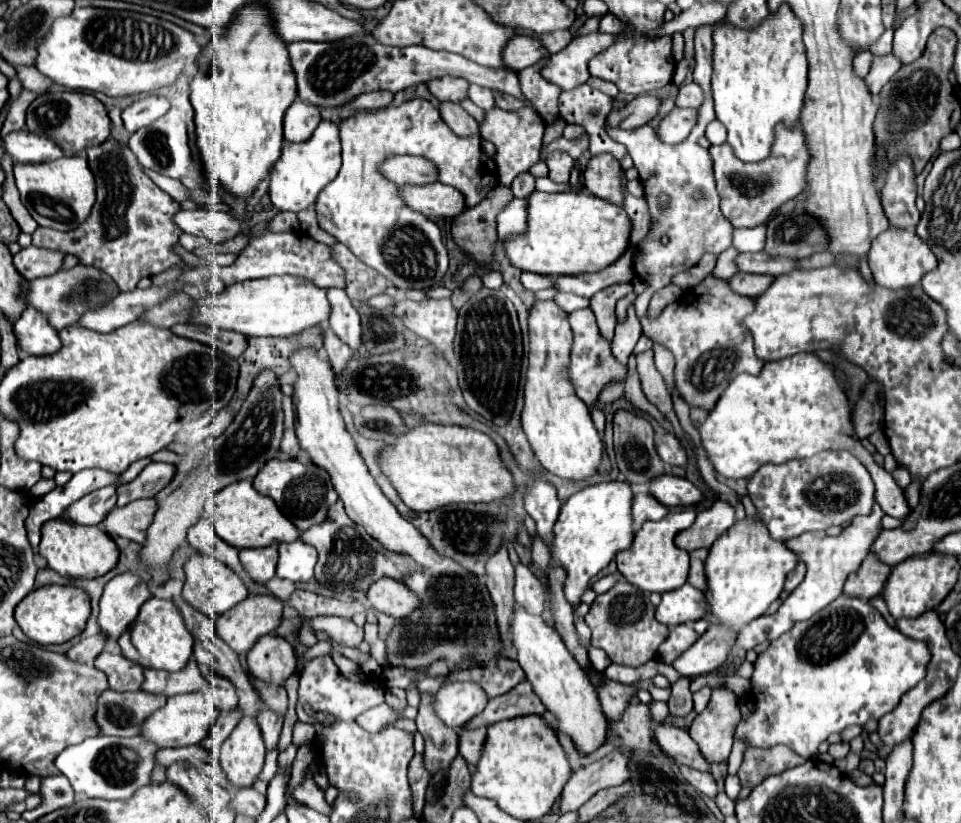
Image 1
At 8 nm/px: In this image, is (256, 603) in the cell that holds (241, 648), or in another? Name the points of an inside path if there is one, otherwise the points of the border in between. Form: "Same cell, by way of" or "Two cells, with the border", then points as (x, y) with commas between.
Same cell, by way of (241, 643)

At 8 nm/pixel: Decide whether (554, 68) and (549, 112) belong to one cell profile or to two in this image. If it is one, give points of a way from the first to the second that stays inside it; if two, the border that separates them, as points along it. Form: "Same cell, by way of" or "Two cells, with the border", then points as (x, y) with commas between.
Two cells, with the border (549, 57), (549, 60), (540, 70), (540, 74), (542, 78), (545, 78), (549, 83), (555, 84), (555, 87), (560, 88), (561, 91)

